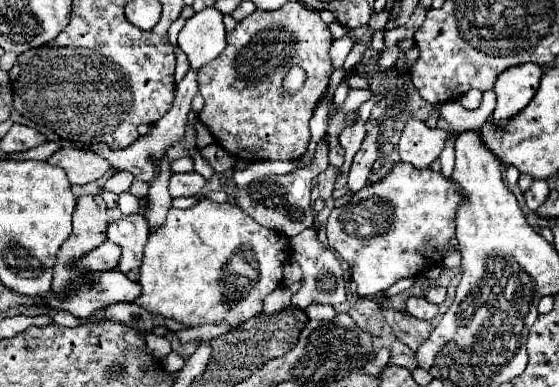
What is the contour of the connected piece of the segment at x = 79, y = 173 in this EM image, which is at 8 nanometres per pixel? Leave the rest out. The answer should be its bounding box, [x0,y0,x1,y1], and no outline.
[47,147,111,185]

